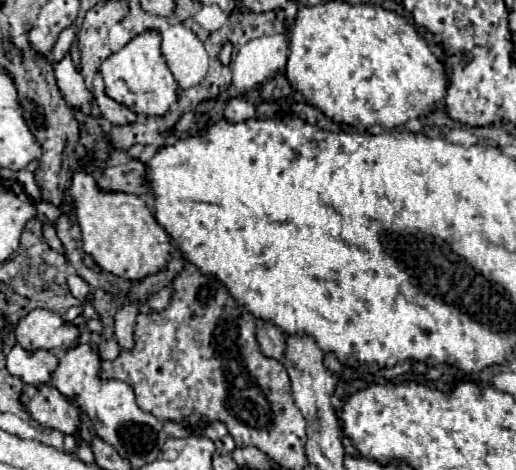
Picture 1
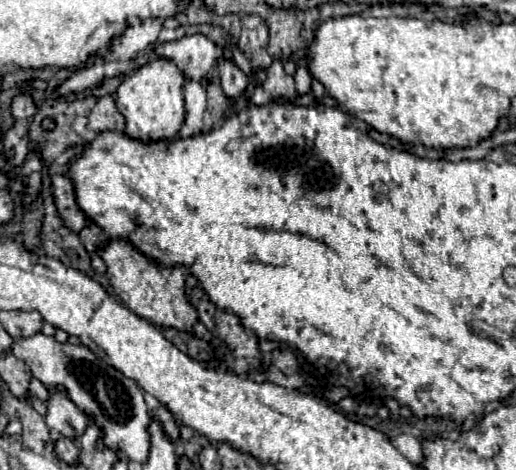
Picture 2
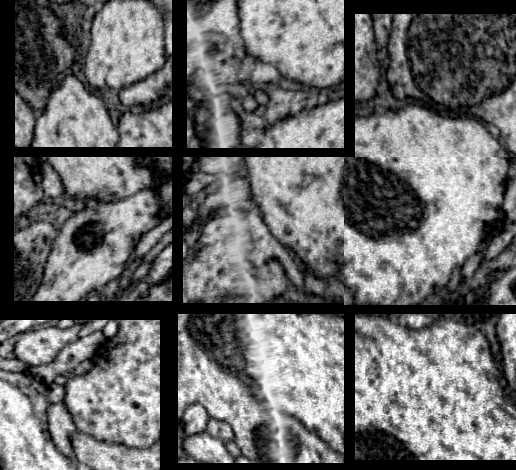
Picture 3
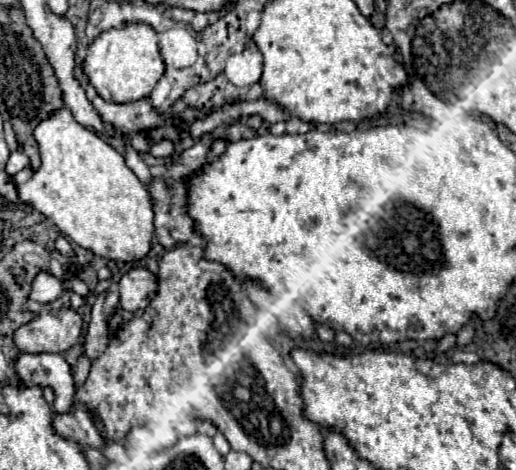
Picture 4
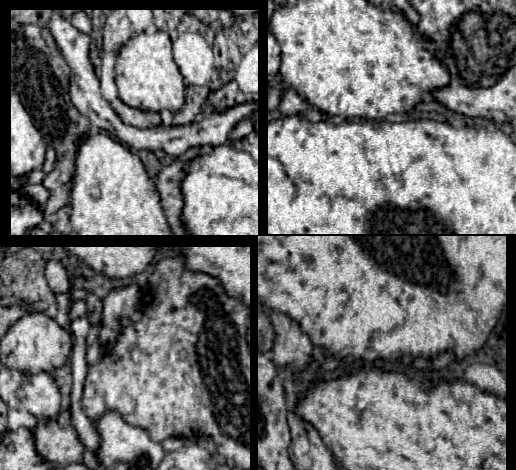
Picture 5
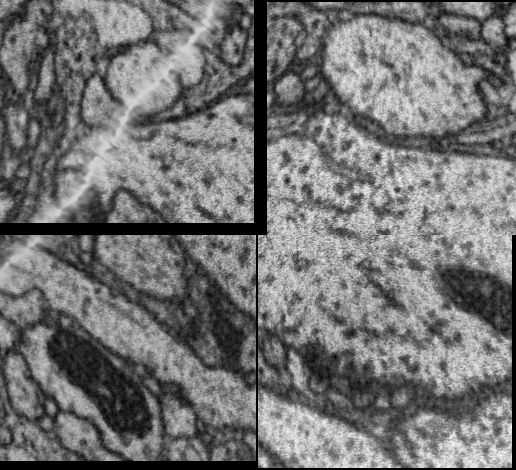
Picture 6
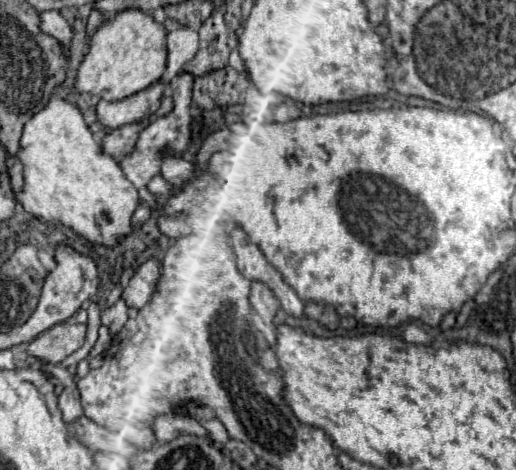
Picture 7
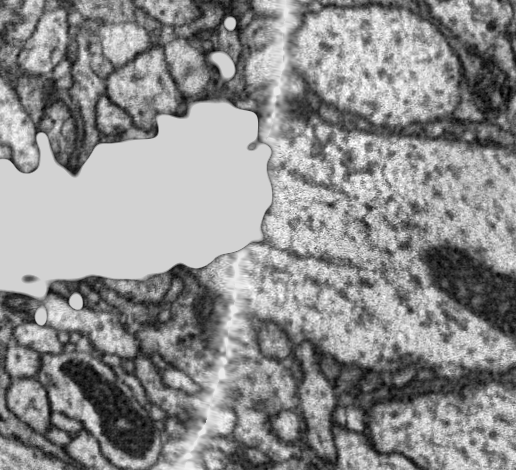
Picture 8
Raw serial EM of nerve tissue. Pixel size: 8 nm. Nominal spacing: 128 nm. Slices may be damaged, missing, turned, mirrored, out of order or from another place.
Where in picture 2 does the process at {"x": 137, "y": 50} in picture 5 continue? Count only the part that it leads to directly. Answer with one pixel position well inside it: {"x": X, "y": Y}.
{"x": 154, "y": 100}

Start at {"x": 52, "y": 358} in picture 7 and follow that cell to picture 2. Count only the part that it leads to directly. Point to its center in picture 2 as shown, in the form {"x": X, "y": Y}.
{"x": 18, "y": 323}

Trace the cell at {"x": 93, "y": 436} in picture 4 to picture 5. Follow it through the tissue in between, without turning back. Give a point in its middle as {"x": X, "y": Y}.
{"x": 55, "y": 441}

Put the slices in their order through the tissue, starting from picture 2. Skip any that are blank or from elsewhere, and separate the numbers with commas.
2, 6, 8, 1, 5, 4, 7, 3

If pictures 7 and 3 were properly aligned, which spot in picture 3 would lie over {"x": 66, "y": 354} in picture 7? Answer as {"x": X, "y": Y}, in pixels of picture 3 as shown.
{"x": 48, "y": 359}

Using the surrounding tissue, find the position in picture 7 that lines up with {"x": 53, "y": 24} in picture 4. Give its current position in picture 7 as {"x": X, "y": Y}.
{"x": 63, "y": 35}

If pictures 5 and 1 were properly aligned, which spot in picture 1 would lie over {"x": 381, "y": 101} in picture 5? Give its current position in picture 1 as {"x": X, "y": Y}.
{"x": 373, "y": 106}

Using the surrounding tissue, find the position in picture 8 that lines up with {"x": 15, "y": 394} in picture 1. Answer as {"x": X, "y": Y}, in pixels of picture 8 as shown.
{"x": 13, "y": 399}

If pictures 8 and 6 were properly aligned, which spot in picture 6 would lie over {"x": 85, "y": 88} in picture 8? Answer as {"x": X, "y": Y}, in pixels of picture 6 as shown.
{"x": 78, "y": 63}

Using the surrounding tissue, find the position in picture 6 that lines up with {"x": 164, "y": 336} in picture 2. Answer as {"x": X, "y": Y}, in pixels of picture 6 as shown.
{"x": 172, "y": 328}

